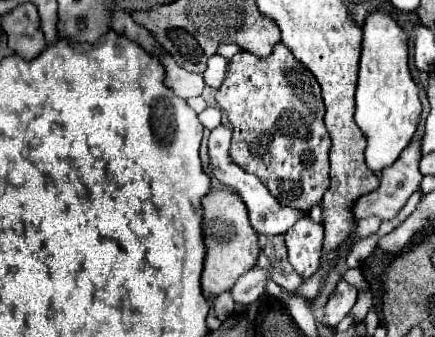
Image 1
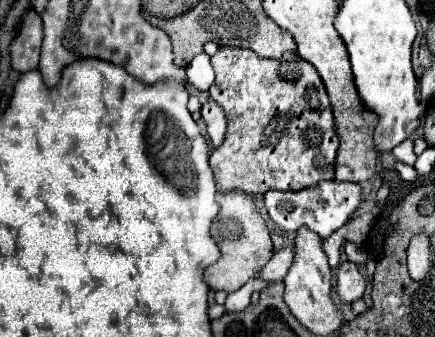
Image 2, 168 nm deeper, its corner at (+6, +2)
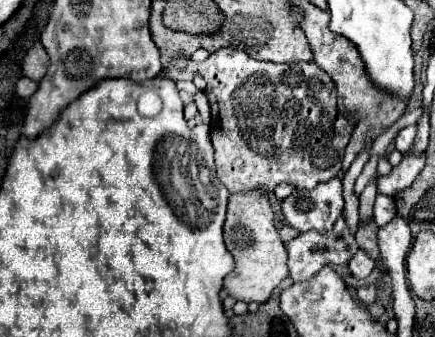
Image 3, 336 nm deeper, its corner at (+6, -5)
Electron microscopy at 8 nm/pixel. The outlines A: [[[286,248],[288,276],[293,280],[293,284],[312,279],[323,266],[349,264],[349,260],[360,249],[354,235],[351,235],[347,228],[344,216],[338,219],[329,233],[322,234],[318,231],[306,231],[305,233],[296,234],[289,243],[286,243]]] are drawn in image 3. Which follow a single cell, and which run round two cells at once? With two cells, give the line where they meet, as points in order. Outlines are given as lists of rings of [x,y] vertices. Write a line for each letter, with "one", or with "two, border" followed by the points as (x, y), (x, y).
A: one

